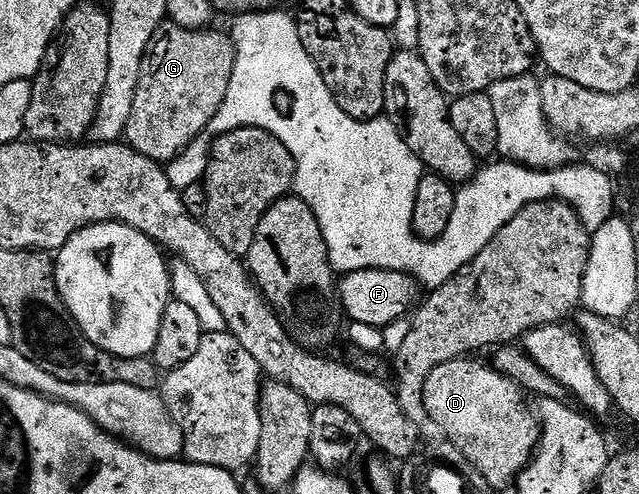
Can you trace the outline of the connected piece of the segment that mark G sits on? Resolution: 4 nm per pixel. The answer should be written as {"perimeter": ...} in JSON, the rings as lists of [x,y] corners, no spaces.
{"perimeter":[[[162,24],[156,35],[152,35],[140,67],[140,83],[136,83],[136,99],[132,102],[132,115],[124,134],[125,144],[159,163],[177,161],[195,139],[205,134],[208,123],[212,123],[216,111],[220,111],[228,95],[228,83],[232,83],[233,70],[234,42],[227,34],[225,37],[217,33],[214,27],[185,29],[179,25]]]}

